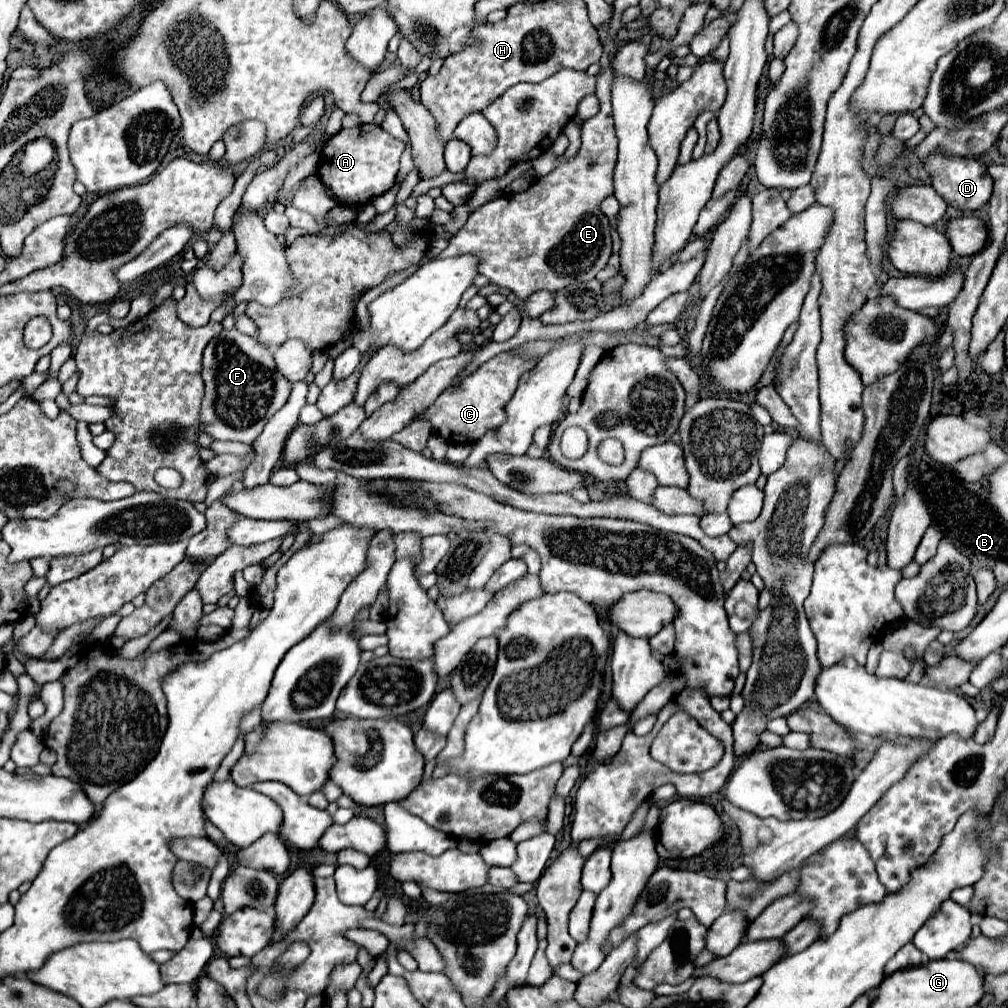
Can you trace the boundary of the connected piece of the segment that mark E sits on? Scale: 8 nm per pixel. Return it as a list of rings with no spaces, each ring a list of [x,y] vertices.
[[[608,67],[598,75],[596,97],[600,101],[598,115],[590,117],[582,125],[582,147],[574,159],[562,163],[546,177],[540,177],[532,183],[532,187],[524,193],[502,195],[478,211],[474,211],[466,225],[450,239],[450,245],[440,253],[440,257],[456,257],[464,253],[472,253],[480,259],[478,271],[500,287],[516,293],[518,299],[528,299],[534,291],[548,289],[558,291],[576,281],[590,281],[596,277],[600,269],[606,267],[612,255],[612,239],[610,239],[610,221],[602,215],[600,203],[608,195],[612,195],[612,173],[616,165],[616,133],[612,121],[612,69]]]

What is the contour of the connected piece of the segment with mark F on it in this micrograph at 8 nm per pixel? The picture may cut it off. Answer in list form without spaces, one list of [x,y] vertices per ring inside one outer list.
[[[222,329],[204,349],[202,355],[202,379],[206,385],[206,395],[202,399],[202,431],[218,441],[242,441],[252,443],[268,423],[268,419],[284,407],[286,403],[286,377],[278,371],[272,351],[258,343],[256,337],[244,335],[238,329]]]

